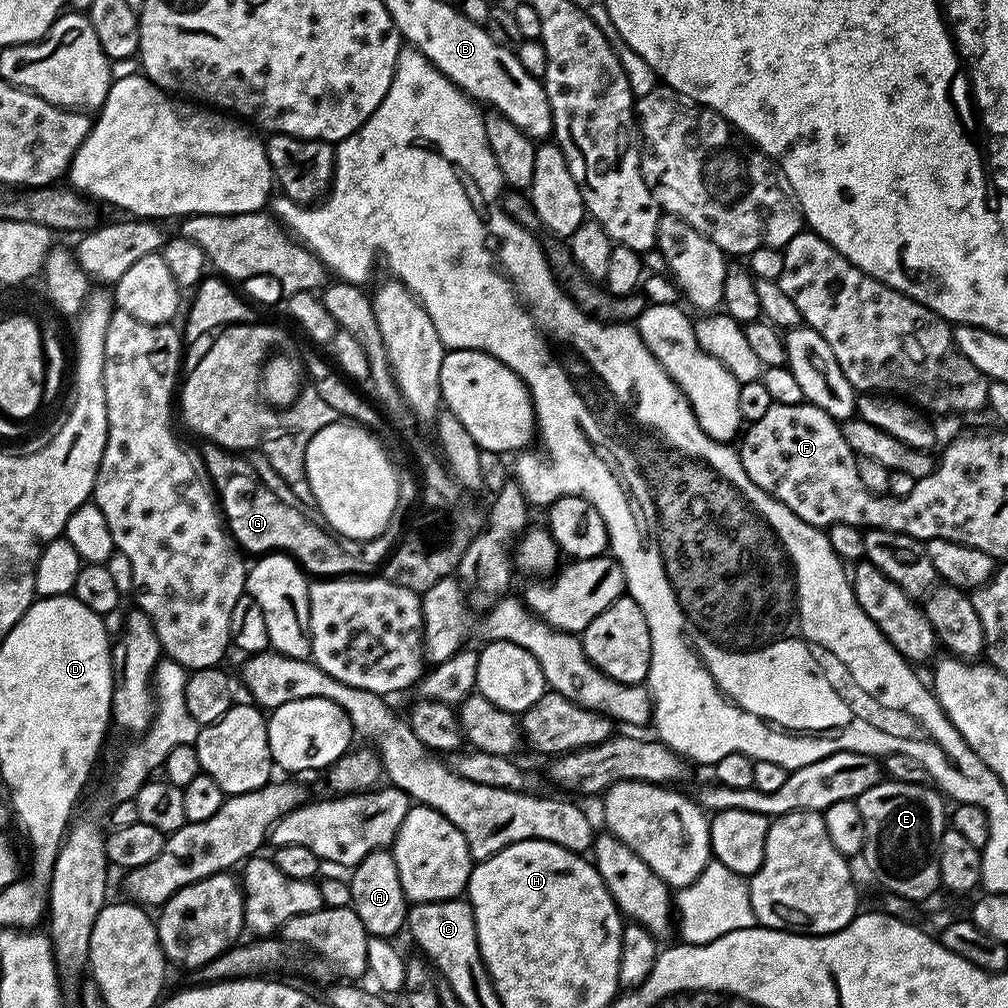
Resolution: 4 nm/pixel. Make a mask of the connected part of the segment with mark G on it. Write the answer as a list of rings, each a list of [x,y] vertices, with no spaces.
[[[205,443],[203,447],[200,452],[201,458],[204,459],[203,471],[209,481],[216,480],[218,504],[222,509],[227,531],[231,539],[235,540],[245,553],[285,553],[291,556],[305,573],[316,578],[344,578],[349,574],[363,573],[360,572],[364,568],[362,557],[347,552],[343,548],[345,545],[327,527],[319,523],[316,525],[308,517],[311,515],[280,502],[257,479],[254,470],[247,464],[243,455],[230,452],[217,444]]]

